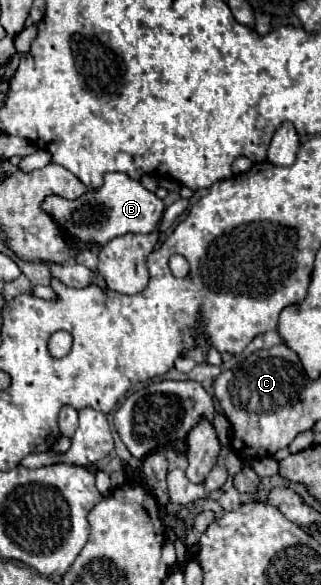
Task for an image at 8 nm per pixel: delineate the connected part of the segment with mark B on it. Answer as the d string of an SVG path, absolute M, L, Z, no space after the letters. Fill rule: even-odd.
M109 172L105 174L101 188L89 190L75 200L65 200L61 196L47 196L41 202L41 208L47 208L47 212L55 218L55 224L59 226L63 238L75 240L79 248L89 248L99 252L107 242L111 242L117 236L125 236L131 232L133 234L153 232L163 214L163 200L159 200L153 192L143 188L139 180L133 180L131 176L121 172ZM91 206L107 208L107 214L95 224L85 222L85 218L91 214Z

